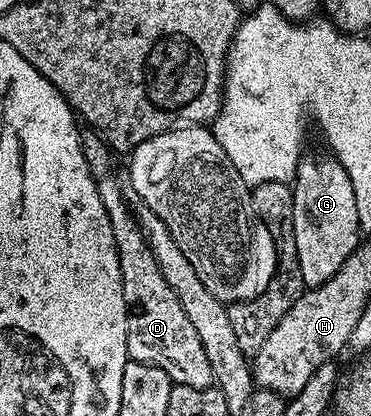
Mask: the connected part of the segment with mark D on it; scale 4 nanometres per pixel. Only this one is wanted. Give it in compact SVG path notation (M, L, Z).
M108 176L98 179L98 183L101 204L105 204L105 212L109 212L109 224L113 224L113 240L117 244L121 264L130 361L161 368L177 386L205 388L212 385L205 348L201 348L201 340L197 340L197 332L194 331L193 324L189 324L189 316L185 316L185 308L181 308L181 302L177 300L173 288L169 288L165 276L161 276L161 268L157 268L157 260L147 247L143 229L135 221L132 207L127 207L127 198L123 195L118 180L115 176Z

